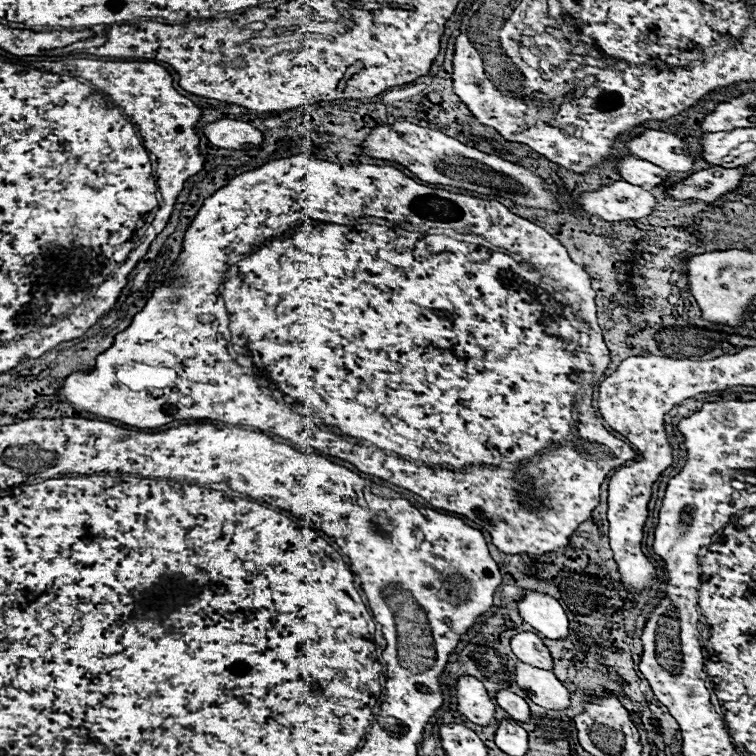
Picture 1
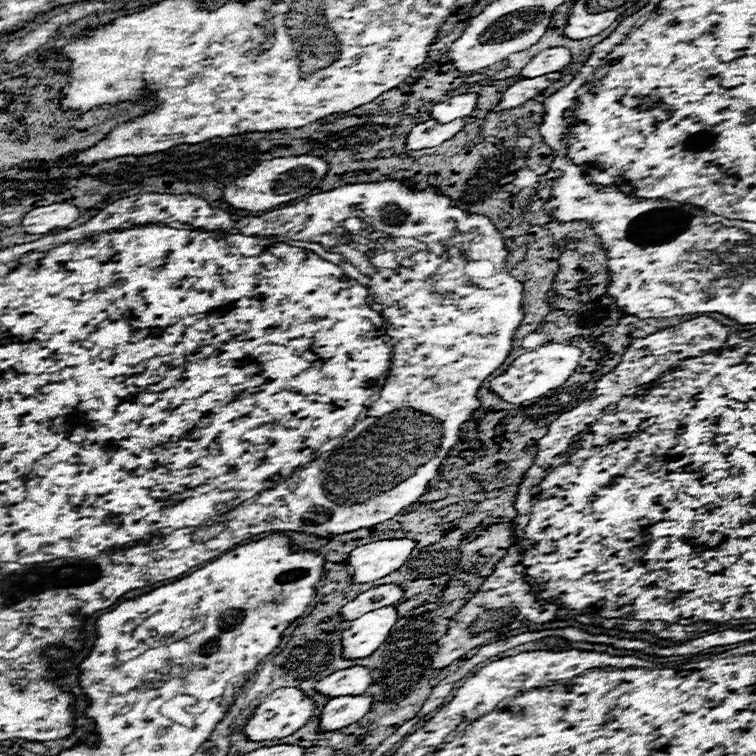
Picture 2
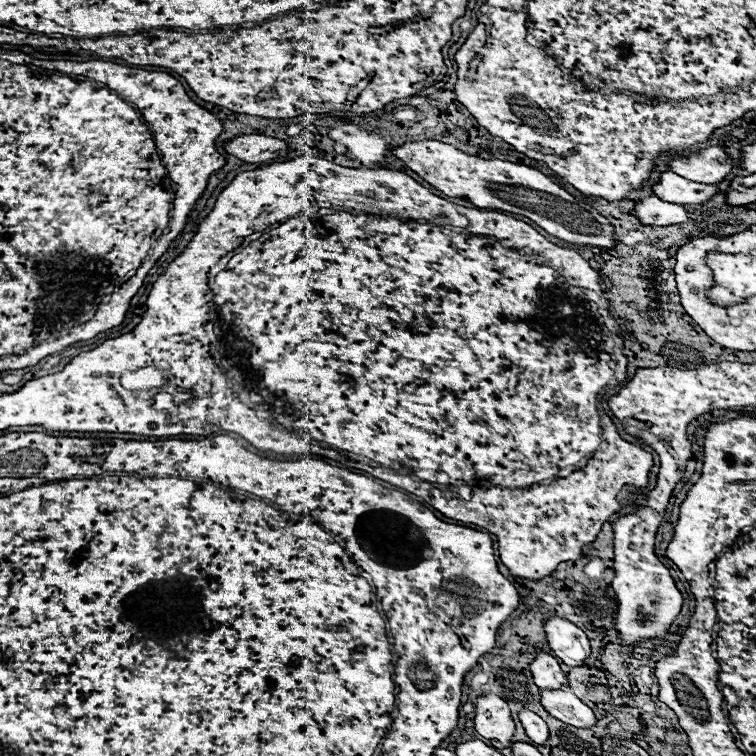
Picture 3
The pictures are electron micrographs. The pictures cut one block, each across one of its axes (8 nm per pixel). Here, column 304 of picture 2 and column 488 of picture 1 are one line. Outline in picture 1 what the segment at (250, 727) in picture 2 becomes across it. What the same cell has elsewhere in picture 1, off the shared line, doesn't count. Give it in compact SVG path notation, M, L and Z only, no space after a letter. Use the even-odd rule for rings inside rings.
M460 676L456 682L456 700L458 712L464 714L470 722L488 726L494 720L494 704L484 690L482 682L474 676Z

